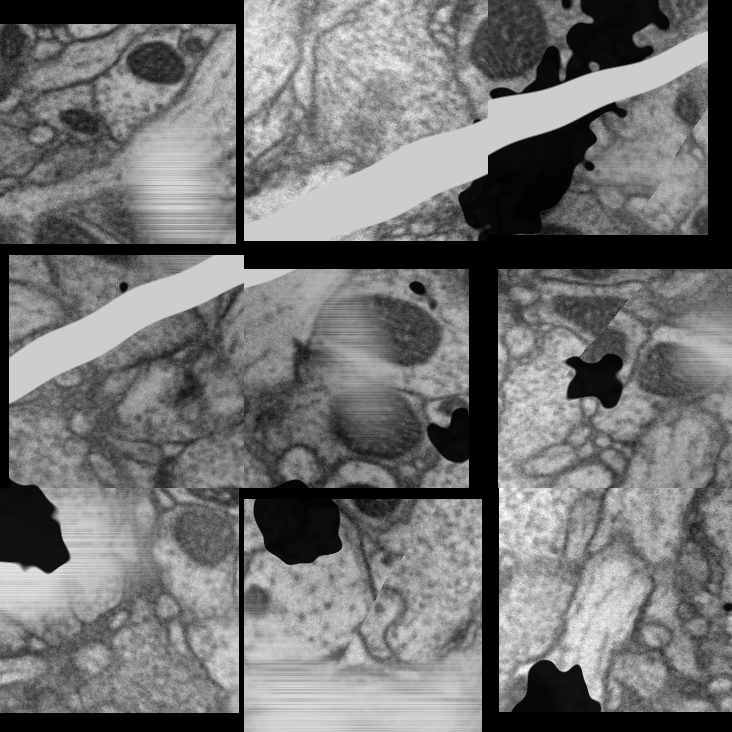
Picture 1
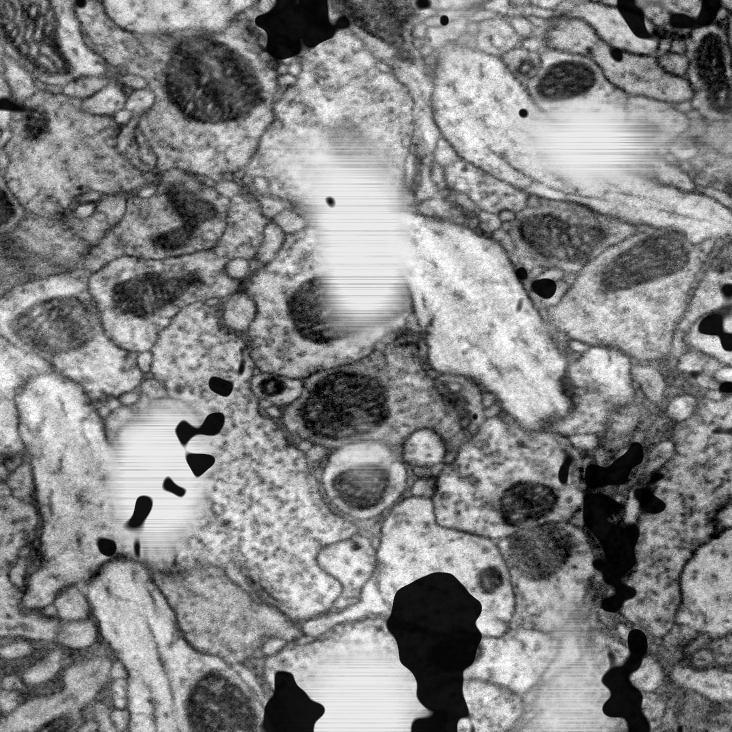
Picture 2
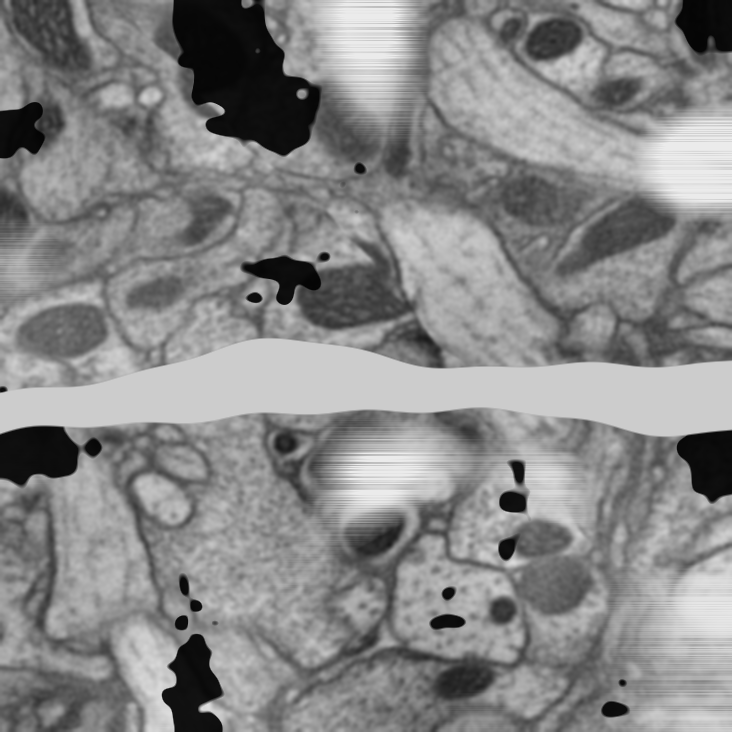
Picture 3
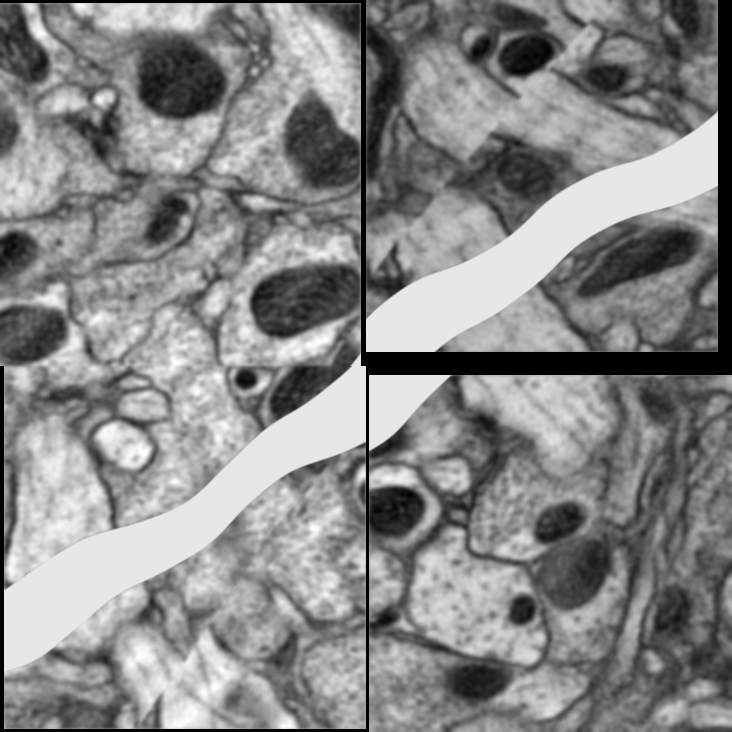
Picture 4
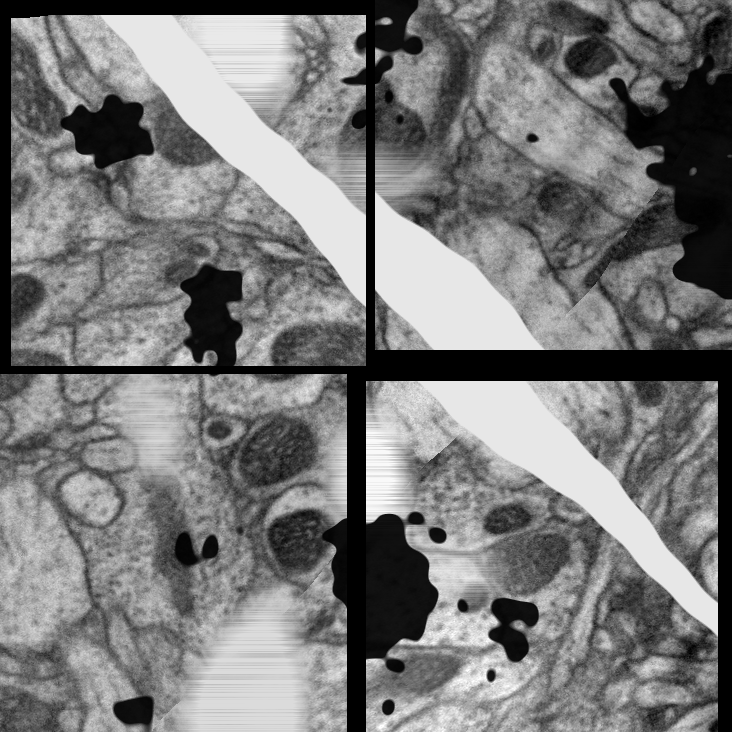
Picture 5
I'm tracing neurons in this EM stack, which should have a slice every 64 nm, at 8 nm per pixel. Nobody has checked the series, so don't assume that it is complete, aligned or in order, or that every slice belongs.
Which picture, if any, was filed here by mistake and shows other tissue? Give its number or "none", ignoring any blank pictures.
none

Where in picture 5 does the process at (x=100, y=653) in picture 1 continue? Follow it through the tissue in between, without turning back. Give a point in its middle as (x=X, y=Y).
(x=616, y=696)

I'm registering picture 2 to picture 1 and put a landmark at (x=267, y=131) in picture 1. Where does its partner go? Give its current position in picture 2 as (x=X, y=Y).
(x=462, y=177)

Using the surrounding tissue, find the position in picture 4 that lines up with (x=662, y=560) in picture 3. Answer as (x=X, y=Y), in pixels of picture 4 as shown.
(x=704, y=558)

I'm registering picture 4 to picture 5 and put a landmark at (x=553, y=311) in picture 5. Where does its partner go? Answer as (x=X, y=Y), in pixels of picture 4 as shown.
(x=545, y=328)

